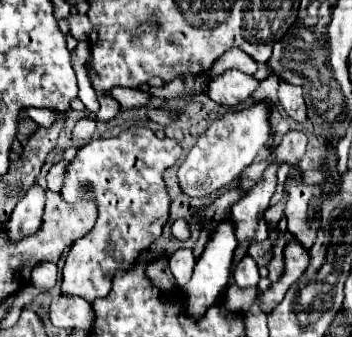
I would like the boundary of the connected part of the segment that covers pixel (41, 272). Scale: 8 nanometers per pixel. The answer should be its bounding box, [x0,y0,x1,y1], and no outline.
[30,262,57,291]

